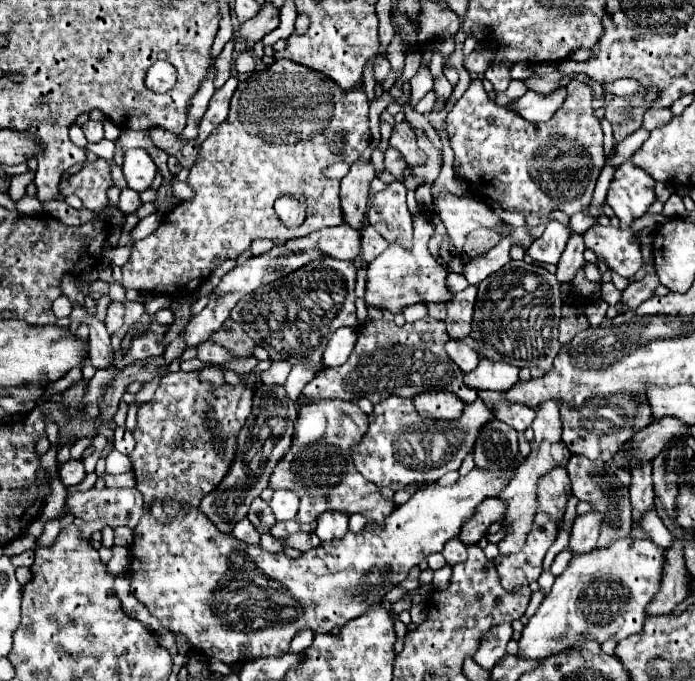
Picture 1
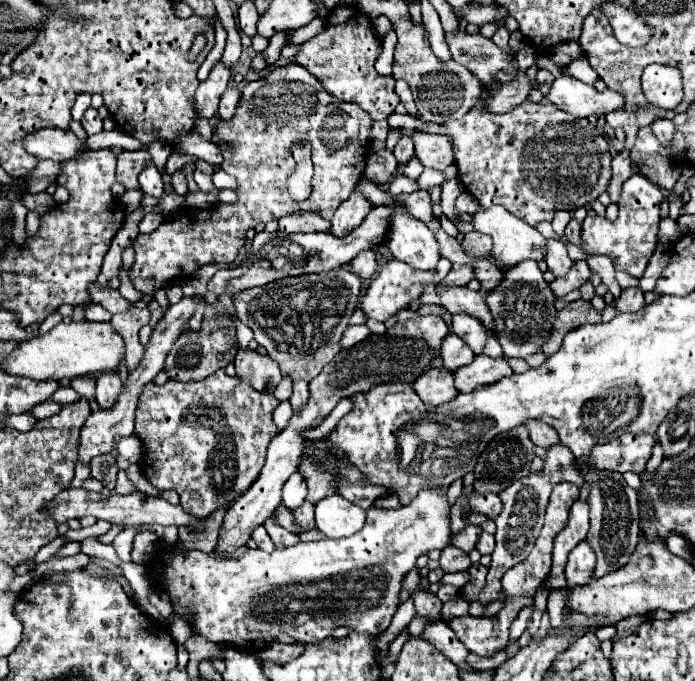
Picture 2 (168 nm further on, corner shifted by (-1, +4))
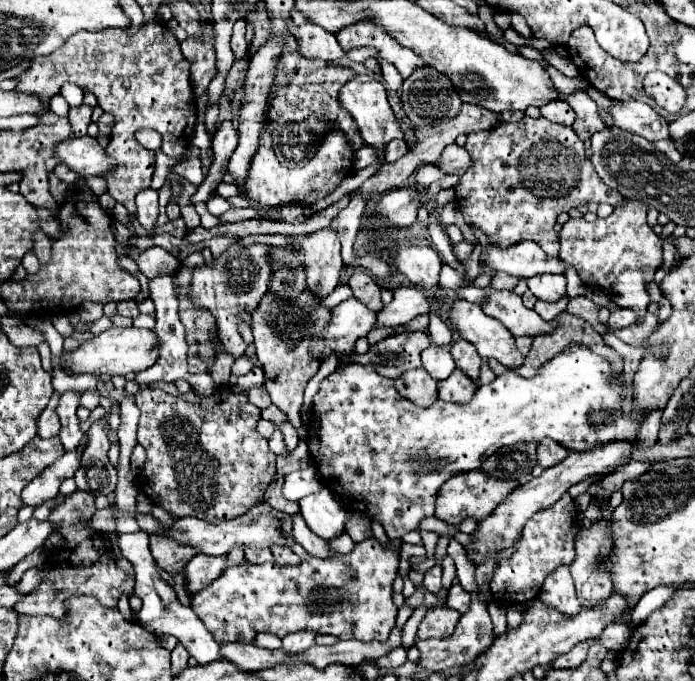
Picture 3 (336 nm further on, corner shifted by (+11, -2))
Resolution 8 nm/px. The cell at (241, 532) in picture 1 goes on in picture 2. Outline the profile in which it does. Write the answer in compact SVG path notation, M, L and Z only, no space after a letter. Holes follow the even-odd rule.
M258 525L258 527L254 529L252 539L256 541L256 545L258 545L262 551L272 551L272 549L276 549L274 543L272 543L272 539L268 537L268 533L266 533L266 529L264 529L262 525Z

